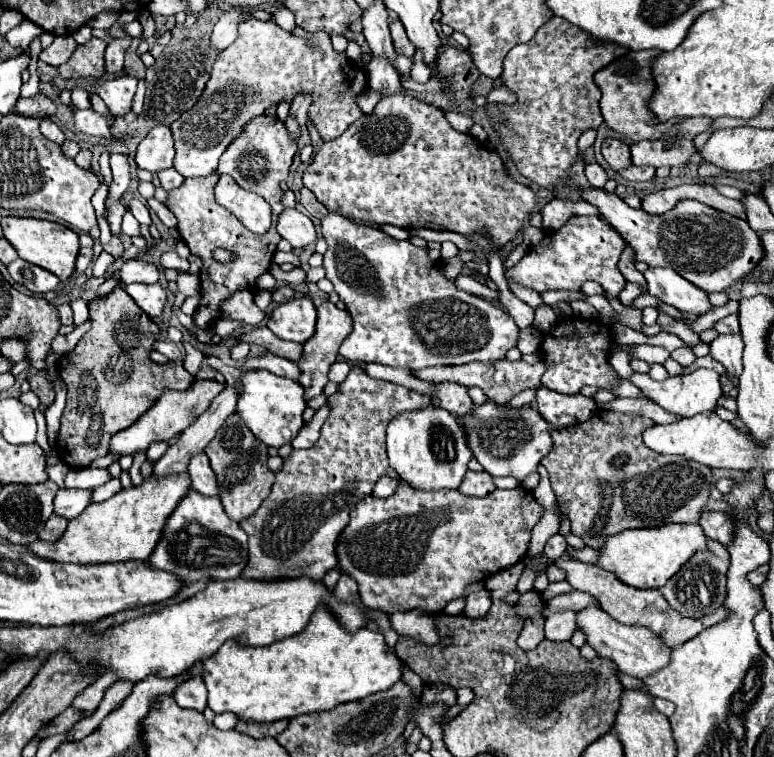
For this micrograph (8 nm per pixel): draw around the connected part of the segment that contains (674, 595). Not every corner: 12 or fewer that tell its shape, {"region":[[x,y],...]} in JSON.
{"region":[[708,539],[660,589],[682,615],[724,605],[728,551]]}

